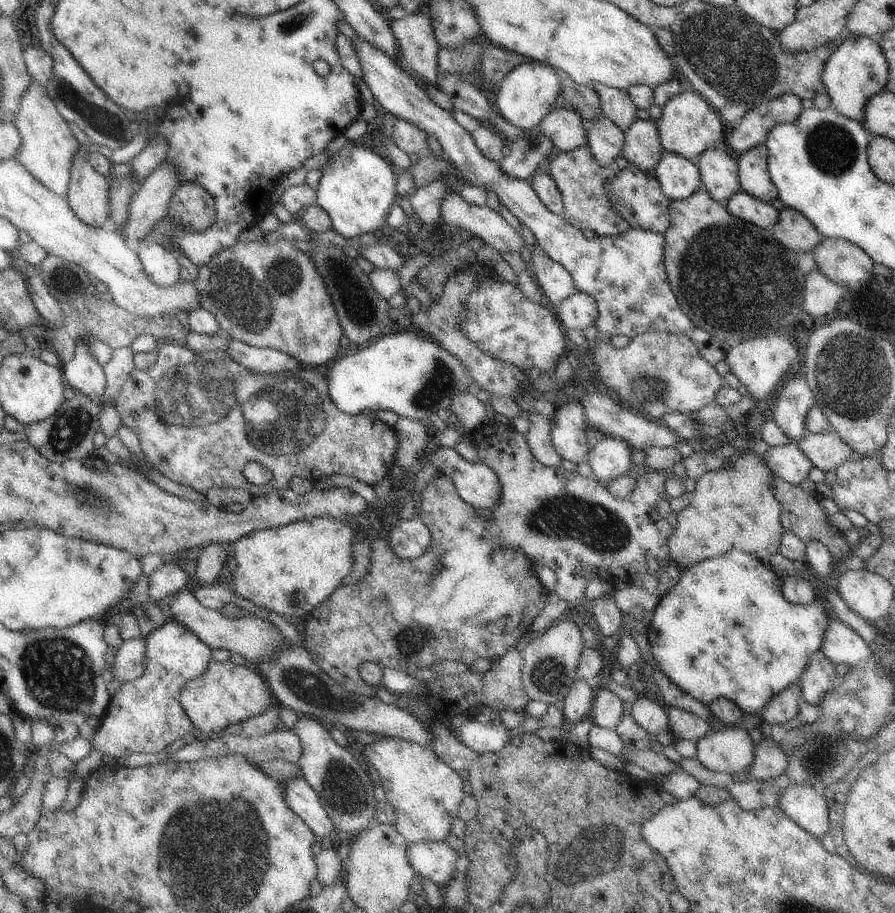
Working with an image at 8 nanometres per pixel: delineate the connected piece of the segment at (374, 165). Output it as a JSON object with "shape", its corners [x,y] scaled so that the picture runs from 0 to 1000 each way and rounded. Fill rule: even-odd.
{"shape":[[[391,159],[373,170],[359,189],[352,207],[353,222],[370,239],[371,251],[387,261],[396,261],[415,254],[420,256],[431,243],[441,221],[444,193],[429,171],[407,160]]]}

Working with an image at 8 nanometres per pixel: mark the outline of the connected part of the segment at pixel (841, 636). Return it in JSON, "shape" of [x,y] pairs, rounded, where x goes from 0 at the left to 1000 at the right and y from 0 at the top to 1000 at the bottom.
{"shape":[[[933,677],[922,692],[915,717],[926,721],[931,727],[954,731],[963,723],[970,723],[975,715],[971,705],[953,688]]]}

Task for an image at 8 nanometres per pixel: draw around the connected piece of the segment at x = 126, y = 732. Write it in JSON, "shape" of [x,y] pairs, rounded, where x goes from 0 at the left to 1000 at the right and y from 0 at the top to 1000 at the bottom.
{"shape":[[[188,677],[179,689],[168,692],[162,708],[162,735],[156,743],[140,747],[123,766],[118,782],[112,786],[105,819],[128,830],[152,824],[174,826],[201,811],[216,797],[200,768],[203,752],[223,740],[237,723],[237,711],[215,689]]]}

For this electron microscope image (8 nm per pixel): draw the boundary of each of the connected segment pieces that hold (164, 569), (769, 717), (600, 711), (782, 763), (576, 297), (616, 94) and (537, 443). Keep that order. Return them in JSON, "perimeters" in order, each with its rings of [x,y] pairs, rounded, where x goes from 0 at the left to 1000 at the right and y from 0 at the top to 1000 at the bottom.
{"perimeters":[[[[185,616],[168,632],[168,655],[177,659],[184,653],[198,652],[203,648],[211,637],[210,627],[203,622],[203,618]]],[[[886,747],[853,775],[850,784],[854,798],[863,793],[889,789],[893,783],[892,771],[894,768],[896,768],[894,748]]],[[[673,751],[667,755],[666,763],[659,786],[666,794],[676,798],[686,798],[695,786],[697,777],[695,777],[695,766],[679,752]]],[[[857,804],[846,815],[840,839],[837,841],[838,852],[842,855],[857,855],[869,852],[880,841],[882,828],[873,815],[867,814]]],[[[644,319],[619,338],[629,360],[653,361],[665,355],[668,338],[665,326],[657,321]]],[[[658,91],[657,94],[668,102],[673,127],[680,129],[699,145],[712,130],[712,118],[704,110],[702,100],[673,91]]],[[[590,451],[591,473],[587,478],[594,497],[611,512],[626,512],[628,501],[621,495],[616,483],[617,460],[601,451]]]]}

